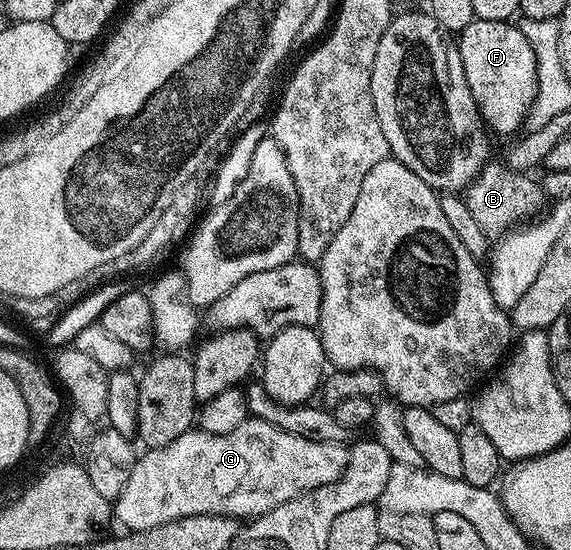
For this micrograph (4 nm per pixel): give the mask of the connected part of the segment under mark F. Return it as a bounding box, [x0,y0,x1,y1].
[459,20,537,134]

